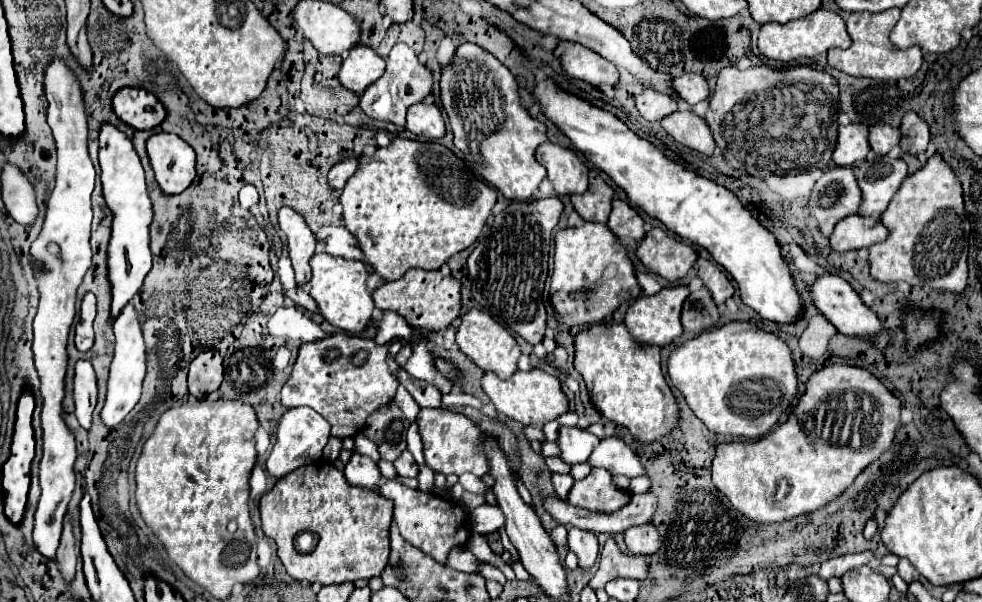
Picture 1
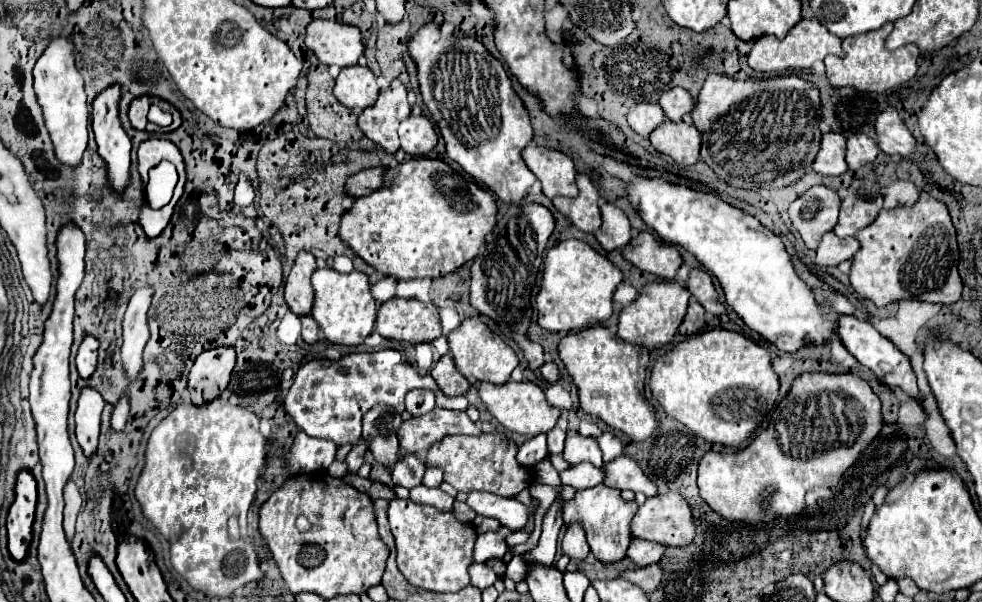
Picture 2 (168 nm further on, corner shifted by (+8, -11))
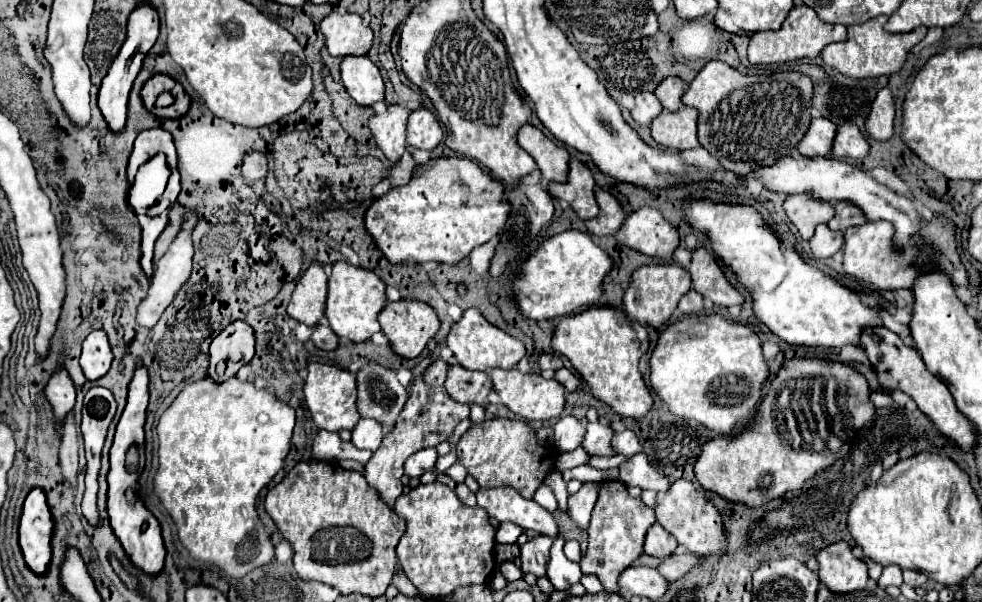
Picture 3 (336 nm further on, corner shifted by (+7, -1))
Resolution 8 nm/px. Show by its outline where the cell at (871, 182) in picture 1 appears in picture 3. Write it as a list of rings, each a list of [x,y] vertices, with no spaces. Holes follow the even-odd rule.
[[[841,200],[841,204],[835,204],[835,216],[829,222],[831,230],[841,230],[845,232],[851,226],[863,224],[867,222],[865,216],[861,216],[861,208],[853,208],[853,204],[845,204],[845,200]]]

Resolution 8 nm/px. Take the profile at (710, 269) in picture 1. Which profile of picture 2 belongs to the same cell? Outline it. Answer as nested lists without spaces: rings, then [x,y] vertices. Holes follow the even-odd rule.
[[[692,268],[692,270],[690,270],[688,290],[690,290],[690,294],[704,306],[706,312],[710,312],[710,314],[714,314],[714,316],[726,314],[726,306],[718,300],[716,288],[714,288],[712,278],[710,278],[710,274],[708,274],[706,270],[700,270],[700,268]]]

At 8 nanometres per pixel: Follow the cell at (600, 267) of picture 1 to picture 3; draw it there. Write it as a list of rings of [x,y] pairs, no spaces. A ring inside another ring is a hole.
[[[567,230],[561,234],[555,234],[551,238],[547,238],[539,250],[523,264],[521,268],[521,278],[517,280],[517,276],[513,280],[513,290],[515,290],[515,298],[519,304],[519,310],[523,316],[533,318],[533,320],[551,320],[551,318],[561,318],[561,316],[569,316],[569,314],[577,314],[585,308],[591,308],[599,302],[603,290],[603,278],[613,270],[613,258],[603,252],[599,246],[595,246],[591,242],[591,238],[585,232],[579,230]]]

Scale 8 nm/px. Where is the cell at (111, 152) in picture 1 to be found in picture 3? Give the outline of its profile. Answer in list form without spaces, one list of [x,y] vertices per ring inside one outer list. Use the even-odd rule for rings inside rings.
[[[141,4],[137,10],[133,10],[133,14],[129,16],[127,22],[127,40],[121,46],[117,58],[113,60],[107,76],[101,82],[99,88],[99,110],[105,118],[105,122],[109,124],[109,128],[113,132],[123,132],[125,130],[125,122],[127,122],[127,102],[129,102],[129,92],[131,92],[131,84],[135,80],[135,76],[141,70],[141,62],[145,58],[145,54],[151,50],[151,46],[155,44],[159,34],[159,16],[157,12],[149,6],[149,4]]]

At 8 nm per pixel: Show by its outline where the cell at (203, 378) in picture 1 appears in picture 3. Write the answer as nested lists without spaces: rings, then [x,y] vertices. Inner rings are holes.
[[[237,320],[213,338],[209,348],[207,376],[215,382],[225,382],[237,374],[255,354],[255,338],[251,326]]]

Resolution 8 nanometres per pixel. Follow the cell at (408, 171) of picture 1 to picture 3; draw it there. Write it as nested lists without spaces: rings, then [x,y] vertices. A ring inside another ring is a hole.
[[[431,158],[427,164],[415,168],[413,180],[403,188],[391,188],[387,194],[375,198],[365,212],[365,230],[375,240],[379,252],[391,264],[403,262],[439,262],[439,264],[457,264],[469,256],[469,252],[497,236],[507,220],[509,204],[503,200],[503,186],[493,176],[485,174],[475,162],[467,158]]]

